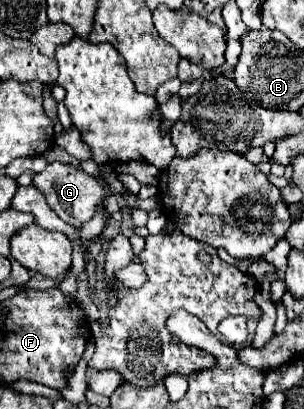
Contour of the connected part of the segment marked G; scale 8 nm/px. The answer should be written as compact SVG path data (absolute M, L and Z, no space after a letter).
M50 162L42 172L38 172L34 176L34 186L44 194L46 202L50 204L50 208L70 226L80 228L84 222L92 220L92 216L96 214L98 204L104 200L106 190L104 186L98 182L98 178L86 174L84 170L72 166L72 164L62 164L62 162Z

